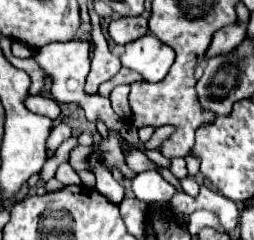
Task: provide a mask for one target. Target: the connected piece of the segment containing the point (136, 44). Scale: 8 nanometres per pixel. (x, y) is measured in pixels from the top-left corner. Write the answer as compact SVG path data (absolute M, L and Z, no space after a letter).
M146 34L126 44L120 62L130 70L140 72L148 82L160 82L174 62L174 50L164 46L154 34Z

